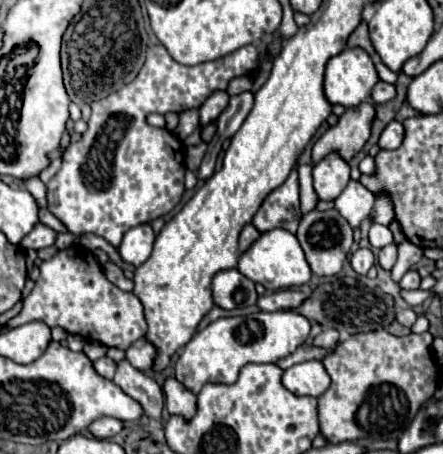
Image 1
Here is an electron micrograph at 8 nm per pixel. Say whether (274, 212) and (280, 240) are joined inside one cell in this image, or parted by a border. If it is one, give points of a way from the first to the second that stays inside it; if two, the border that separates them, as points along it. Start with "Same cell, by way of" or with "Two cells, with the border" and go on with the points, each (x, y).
Two cells, with the border (261, 234), (267, 233), (268, 231), (272, 231), (272, 229), (277, 228), (286, 229), (286, 231), (295, 234)

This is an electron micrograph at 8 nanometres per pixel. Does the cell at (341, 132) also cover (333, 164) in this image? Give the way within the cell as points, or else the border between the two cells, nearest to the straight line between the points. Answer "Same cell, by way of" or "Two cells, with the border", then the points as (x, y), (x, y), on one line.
Two cells, with the border (315, 162), (321, 161), (324, 157), (327, 157), (331, 152), (338, 152), (347, 162), (350, 163)

